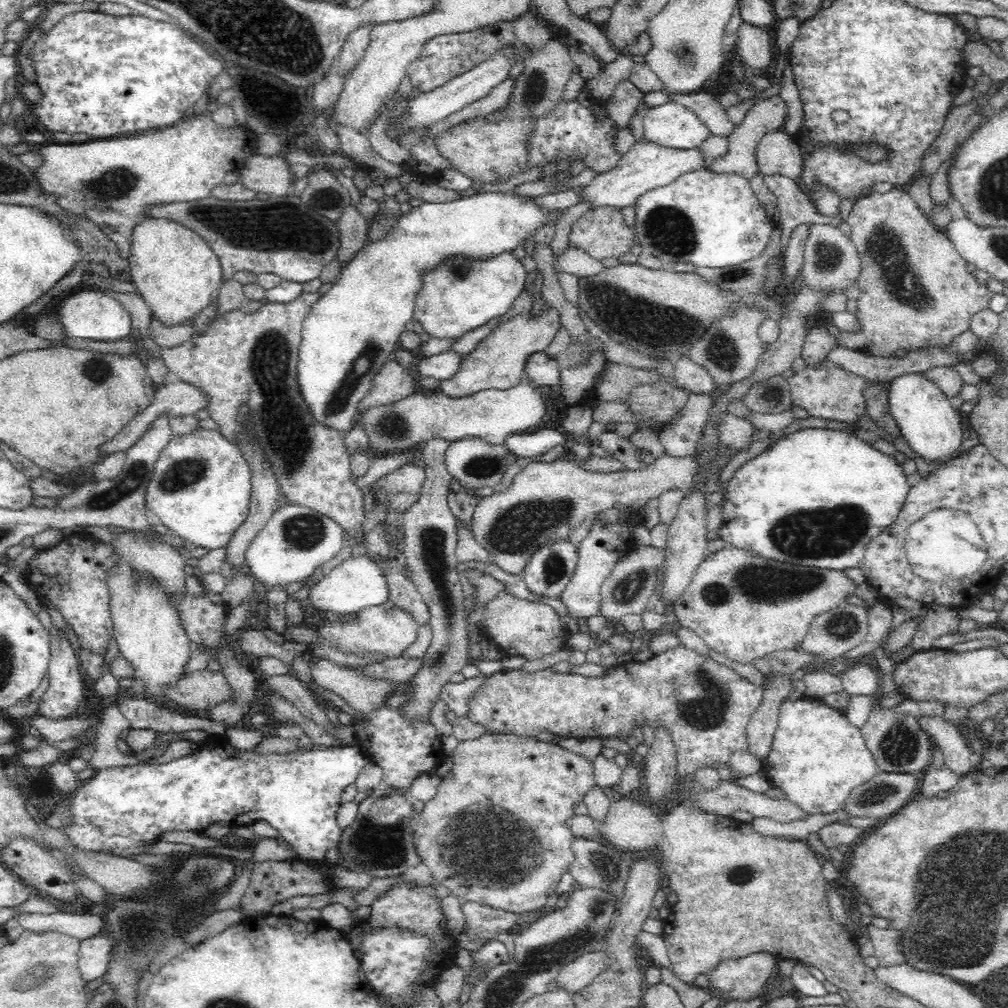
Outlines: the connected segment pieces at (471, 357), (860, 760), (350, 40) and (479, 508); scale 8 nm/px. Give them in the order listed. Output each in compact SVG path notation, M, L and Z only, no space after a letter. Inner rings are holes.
M543 298L543 307L534 311L512 311L508 320L496 323L476 346L462 360L460 368L452 378L441 381L442 391L454 397L468 396L476 391L484 389L509 389L526 380L525 362L530 353L543 351L554 340L560 322L560 311L550 304L547 298Z
M808 694L798 700L787 698L779 706L776 728L762 768L774 787L780 788L790 800L812 815L831 813L844 807L850 792L856 786L872 780L881 771L860 728L850 723L844 712L828 706L823 699L810 697Z
M372 20L372 22L364 22L362 26L354 28L354 30L350 31L350 34L346 36L339 57L335 62L335 66L338 66L339 70L341 70L345 76L348 76L348 72L350 72L352 67L364 56L364 52L366 48L368 48L371 40L372 30L374 30L376 24L375 20Z
M718 441L707 450L707 461L702 469L700 456L702 451L692 451L684 456L672 456L664 451L650 464L641 463L641 467L635 469L622 469L621 471L596 472L592 469L584 469L578 466L576 461L566 458L552 460L552 462L534 462L520 468L514 476L509 488L501 489L492 493L488 498L479 500L472 514L472 532L475 540L490 553L491 560L498 568L508 574L522 574L536 547L550 539L568 538L570 531L580 527L583 522L590 518L596 511L608 510L618 504L636 505L644 507L650 499L654 499L662 492L677 489L683 494L692 491L698 484L705 484L711 476L714 476L720 468L727 466L736 454L736 447L726 445L724 441Z

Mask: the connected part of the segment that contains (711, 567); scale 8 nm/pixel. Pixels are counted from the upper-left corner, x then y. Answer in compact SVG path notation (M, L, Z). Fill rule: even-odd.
M726 546L710 553L697 567L688 588L682 592L674 608L677 627L689 628L709 648L732 662L747 664L773 650L800 646L812 619L821 612L844 602L854 594L858 584L843 570L798 566L768 560L740 548Z

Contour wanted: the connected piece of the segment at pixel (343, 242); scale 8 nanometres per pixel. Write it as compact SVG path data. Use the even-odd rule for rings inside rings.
M347 204L337 221L340 263L348 262L360 249L367 245L366 233L368 218L358 212L356 204Z

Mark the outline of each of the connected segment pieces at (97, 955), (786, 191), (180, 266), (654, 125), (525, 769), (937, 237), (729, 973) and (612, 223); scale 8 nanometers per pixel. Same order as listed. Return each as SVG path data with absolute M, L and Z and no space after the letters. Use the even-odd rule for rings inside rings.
M108 933L81 941L78 966L85 980L91 982L104 978L105 974L110 971L112 948L116 948L116 941Z
M777 172L766 175L764 181L776 195L778 207L780 207L781 246L784 249L788 246L792 231L801 222L810 221L812 224L829 224L834 227L840 223L838 213L835 217L818 213L812 196L802 187L798 178L794 179Z
M144 217L133 226L129 234L132 237L129 256L130 274L152 314L160 317L166 325L177 325L196 313L199 314L208 306L210 296L219 290L219 286L223 283L222 267L220 267L220 257L200 233L170 217Z
M673 100L648 109L643 128L647 142L676 150L697 149L711 135L694 109Z
M491 732L481 735L474 740L460 741L451 755L453 770L446 778L442 778L436 796L427 802L424 809L416 814L417 825L413 830L413 843L419 856L419 860L424 862L431 870L433 879L438 885L446 886L448 890L458 899L465 899L470 902L477 902L486 907L496 910L505 910L513 913L528 913L528 910L536 910L541 906L546 906L546 900L552 896L556 890L556 884L562 876L562 872L567 871L567 866L573 860L571 842L574 836L565 825L565 820L575 815L575 807L580 804L584 794L595 785L594 763L582 753L576 753L570 749L560 746L558 743L546 743L534 736L520 736L512 733Z
M895 186L883 194L874 190L864 193L854 202L846 222L850 225L849 237L859 258L854 314L859 327L855 331L840 329L836 334L836 345L877 357L892 356L898 349L913 351L932 343L943 345L950 337L958 337L968 328L978 309L988 306L993 296L988 284L976 278L974 270L968 268L968 261L956 251L947 231L936 228L908 192Z
M750 954L744 958L723 958L719 960L712 970L708 970L704 976L710 982L709 988L720 990L724 994L728 994L732 1001L752 1000L764 994L767 985L774 978L775 970L777 968L777 959L769 954Z
M604 206L584 212L571 226L568 241L586 249L598 261L610 257L617 259L619 254L625 254L630 250L630 244L634 241L634 229L624 223L620 209Z

